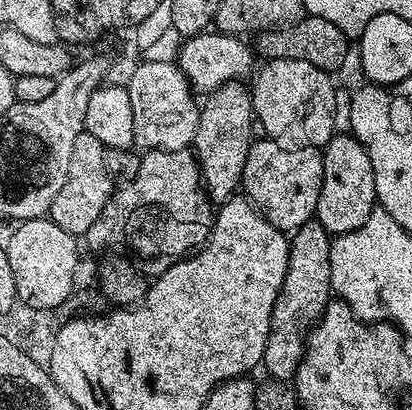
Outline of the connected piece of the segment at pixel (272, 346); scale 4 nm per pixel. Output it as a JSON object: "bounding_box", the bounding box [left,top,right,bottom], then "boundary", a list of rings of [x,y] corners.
{"bounding_box":[261,221,332,380],"boundary":[[[316,221],[302,226],[289,236],[290,257],[288,273],[284,275],[284,285],[276,299],[272,311],[272,325],[268,333],[268,345],[264,349],[261,366],[266,367],[266,375],[272,379],[293,380],[300,361],[306,352],[306,340],[312,324],[321,319],[322,311],[332,299],[332,257],[330,244],[332,237]]]}

